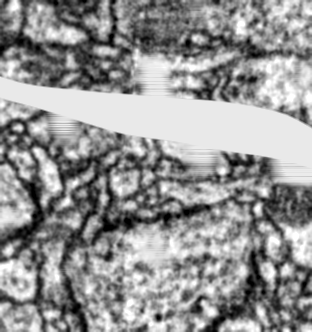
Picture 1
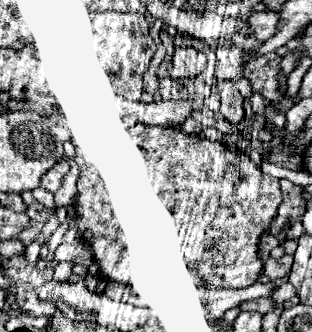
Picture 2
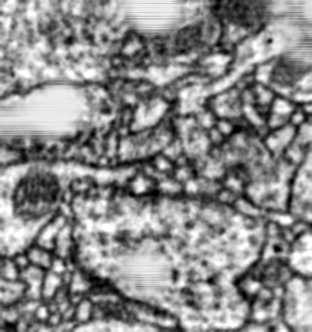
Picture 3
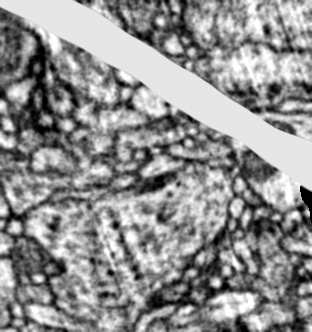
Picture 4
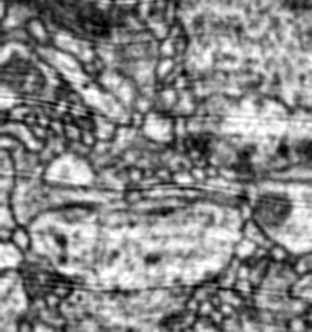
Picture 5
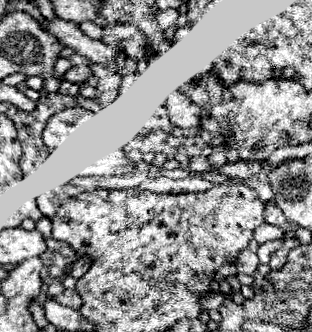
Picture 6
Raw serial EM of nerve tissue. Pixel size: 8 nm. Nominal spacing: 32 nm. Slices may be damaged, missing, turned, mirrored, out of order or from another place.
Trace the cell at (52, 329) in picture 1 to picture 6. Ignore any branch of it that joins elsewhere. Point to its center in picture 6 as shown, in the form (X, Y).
(69, 297)

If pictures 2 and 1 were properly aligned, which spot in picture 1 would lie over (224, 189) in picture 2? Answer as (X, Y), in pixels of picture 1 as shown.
(130, 273)

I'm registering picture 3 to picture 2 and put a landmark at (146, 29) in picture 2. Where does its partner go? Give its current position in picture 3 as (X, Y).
(104, 95)

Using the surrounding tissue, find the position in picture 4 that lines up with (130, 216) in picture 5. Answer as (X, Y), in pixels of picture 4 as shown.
(120, 200)

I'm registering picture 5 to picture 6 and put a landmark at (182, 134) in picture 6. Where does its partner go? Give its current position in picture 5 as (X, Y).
(159, 149)

